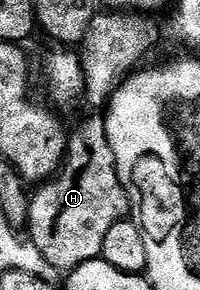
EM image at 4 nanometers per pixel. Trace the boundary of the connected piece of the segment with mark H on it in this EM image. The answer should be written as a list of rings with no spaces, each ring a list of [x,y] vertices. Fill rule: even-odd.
[[[104,117],[89,118],[81,122],[69,135],[69,147],[65,149],[65,161],[61,169],[47,182],[40,183],[29,199],[29,224],[27,238],[43,252],[43,260],[57,270],[68,272],[87,264],[93,258],[101,257],[103,240],[107,240],[107,232],[115,228],[115,224],[126,221],[130,213],[129,197],[125,186],[119,180],[115,152],[111,148],[111,140],[107,136]]]

